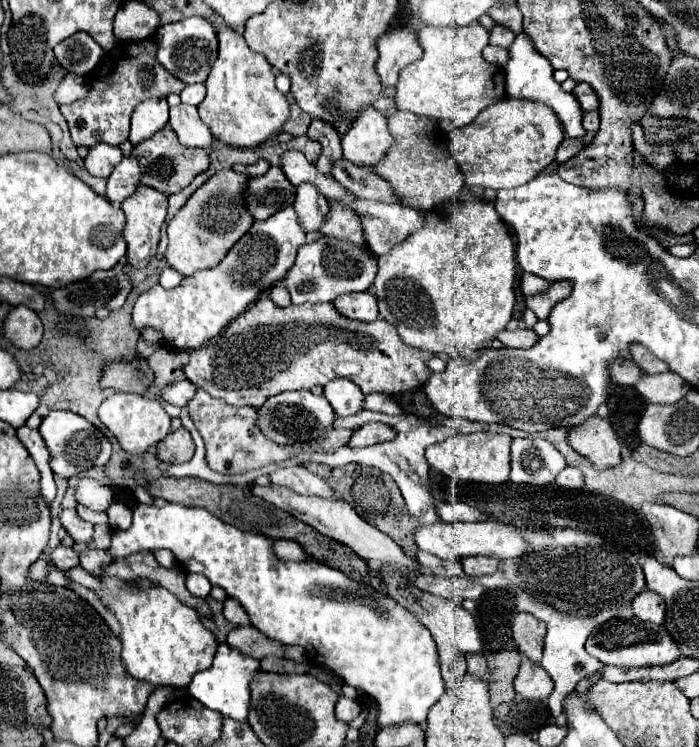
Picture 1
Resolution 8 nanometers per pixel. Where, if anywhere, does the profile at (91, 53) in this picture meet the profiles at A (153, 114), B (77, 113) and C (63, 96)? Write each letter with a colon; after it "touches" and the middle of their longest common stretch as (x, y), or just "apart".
A: apart
B: touches (98, 66)
C: touches (75, 73)

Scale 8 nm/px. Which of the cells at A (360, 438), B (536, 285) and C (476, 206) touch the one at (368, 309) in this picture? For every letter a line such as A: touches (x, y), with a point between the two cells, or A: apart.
A: apart
B: apart
C: touches (376, 301)

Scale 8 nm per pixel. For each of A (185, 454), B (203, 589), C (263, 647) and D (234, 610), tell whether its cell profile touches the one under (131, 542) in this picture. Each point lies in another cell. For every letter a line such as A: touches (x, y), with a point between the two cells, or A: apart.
A: apart
B: touches (202, 575)
C: touches (266, 635)
D: touches (242, 607)

